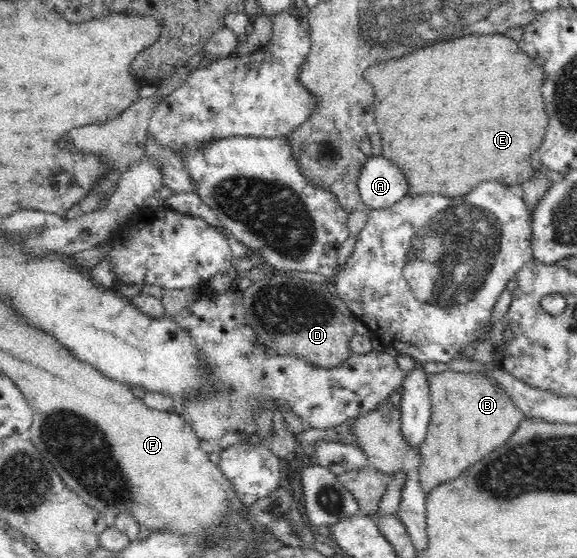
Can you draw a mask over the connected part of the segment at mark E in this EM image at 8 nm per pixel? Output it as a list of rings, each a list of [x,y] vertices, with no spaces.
[[[501,33],[477,34],[477,36],[461,36],[457,40],[451,42],[443,42],[443,44],[435,44],[429,48],[421,48],[413,54],[407,54],[399,60],[389,60],[389,62],[378,63],[371,69],[365,71],[364,79],[374,88],[374,114],[375,122],[379,126],[379,134],[381,134],[382,156],[391,158],[393,164],[397,164],[401,168],[401,172],[405,174],[407,182],[409,182],[408,194],[411,196],[441,194],[441,196],[463,196],[467,192],[471,192],[471,188],[475,188],[479,182],[483,180],[499,180],[501,184],[515,185],[525,183],[531,178],[535,172],[531,167],[531,154],[538,150],[546,133],[548,125],[548,114],[546,106],[543,104],[543,97],[539,88],[545,80],[545,71],[539,61],[533,60],[519,50],[519,44],[515,40],[501,35]]]

